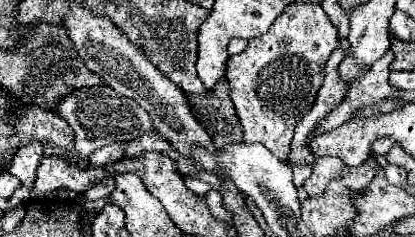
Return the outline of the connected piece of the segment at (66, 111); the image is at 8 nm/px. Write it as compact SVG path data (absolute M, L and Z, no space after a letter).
M108 85L82 87L72 91L70 95L64 95L56 103L56 113L60 113L60 117L74 129L74 135L76 135L74 149L78 151L78 159L76 159L78 167L88 165L88 155L96 147L104 147L108 143L124 143L146 133L158 133L150 115L138 103L134 103L134 99L128 99L116 93Z

